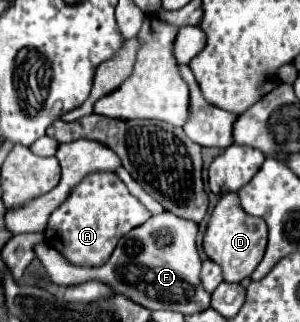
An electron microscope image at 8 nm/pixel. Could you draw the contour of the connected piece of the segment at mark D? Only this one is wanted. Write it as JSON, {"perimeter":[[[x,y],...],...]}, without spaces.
{"perimeter":[[[226,193],[212,211],[204,235],[204,251],[212,261],[220,263],[224,271],[224,281],[240,283],[242,279],[250,277],[256,265],[260,263],[260,257],[264,255],[266,249],[266,239],[268,239],[266,223],[260,217],[252,217],[242,209],[238,193]]]}

